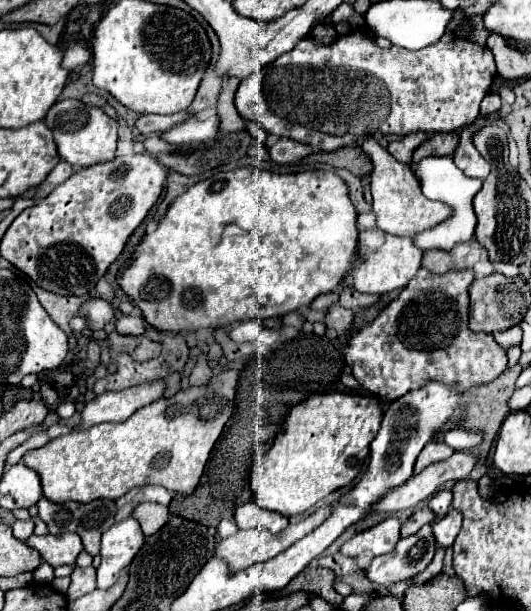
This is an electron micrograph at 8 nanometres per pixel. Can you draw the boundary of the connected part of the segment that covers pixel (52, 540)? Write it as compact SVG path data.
M63 533L63 535L31 535L27 539L27 545L37 549L51 567L61 565L75 565L79 553L83 551L81 539L75 533Z

